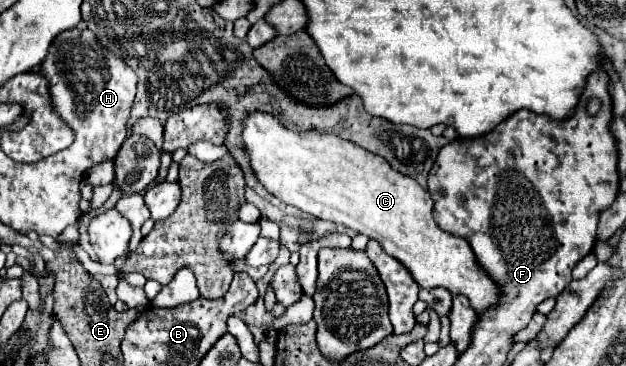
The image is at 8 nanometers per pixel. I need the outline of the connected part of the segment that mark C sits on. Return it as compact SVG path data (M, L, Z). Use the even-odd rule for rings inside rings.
M255 111L245 119L243 143L245 151L251 157L251 167L257 179L265 185L269 193L273 193L283 203L293 205L317 219L339 223L347 229L353 229L355 233L365 233L369 239L379 241L387 255L395 257L397 261L401 261L405 269L409 269L411 277L419 287L423 289L443 287L451 295L465 295L469 297L477 313L483 313L487 307L493 307L499 301L499 289L495 281L485 273L485 269L481 269L481 265L477 263L469 241L443 231L433 219L431 195L411 177L393 171L383 157L365 151L359 145L341 139L339 135L315 131L295 133L283 127L281 121L277 121L277 117L261 111Z

